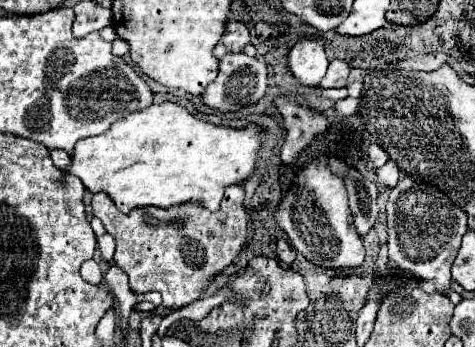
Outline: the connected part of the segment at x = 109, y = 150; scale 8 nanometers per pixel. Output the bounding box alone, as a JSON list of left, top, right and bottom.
[63,102,263,214]

